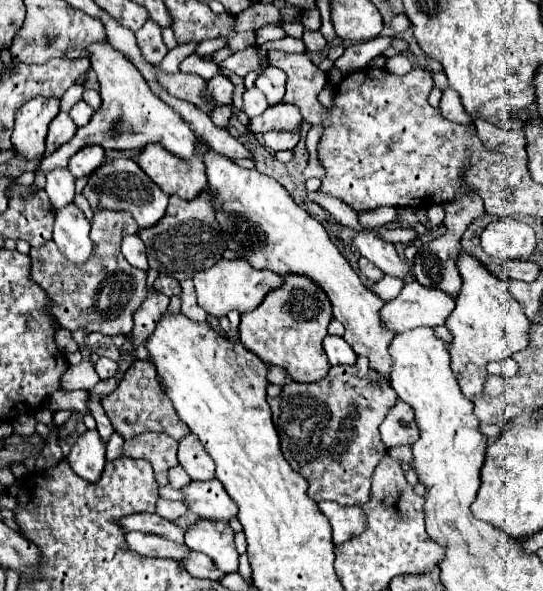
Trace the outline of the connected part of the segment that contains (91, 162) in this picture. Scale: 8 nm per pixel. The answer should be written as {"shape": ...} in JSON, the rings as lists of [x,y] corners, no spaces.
{"shape":[[[99,145],[83,147],[69,159],[69,171],[73,177],[89,177],[101,163],[103,163],[105,151]]]}

